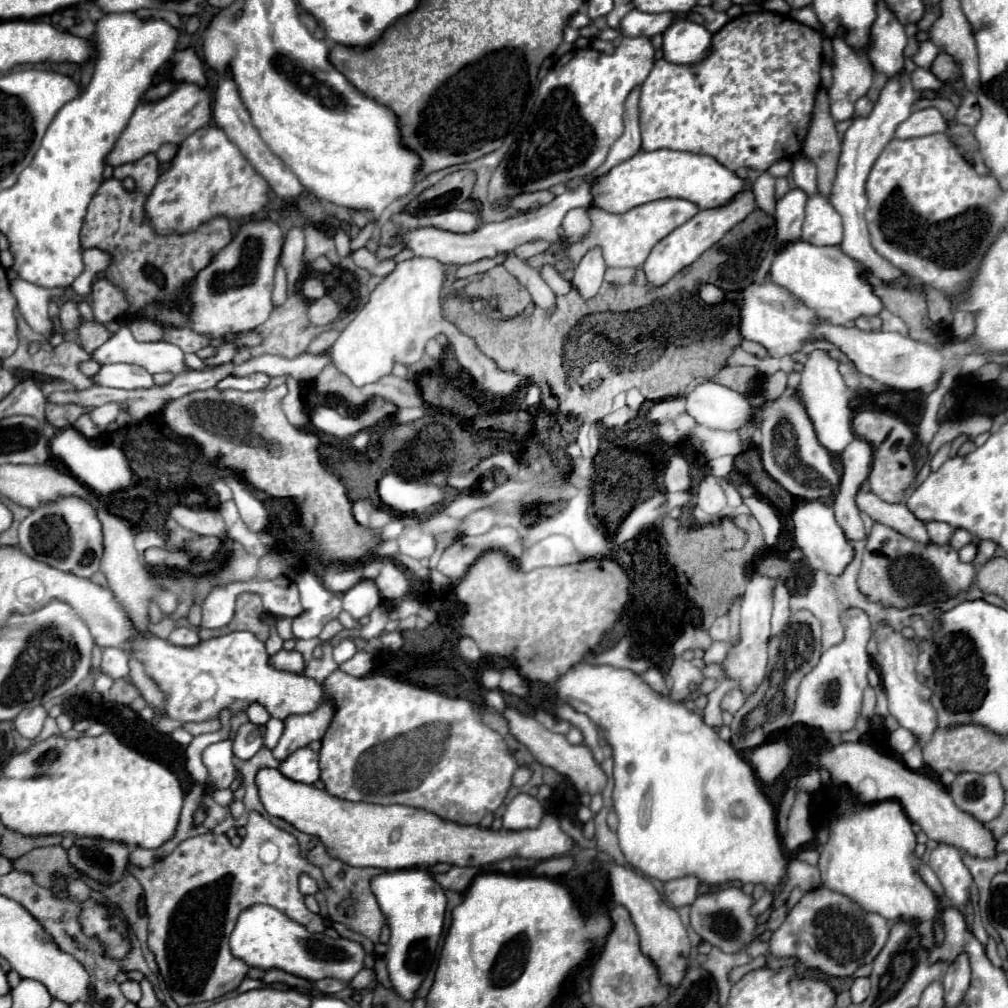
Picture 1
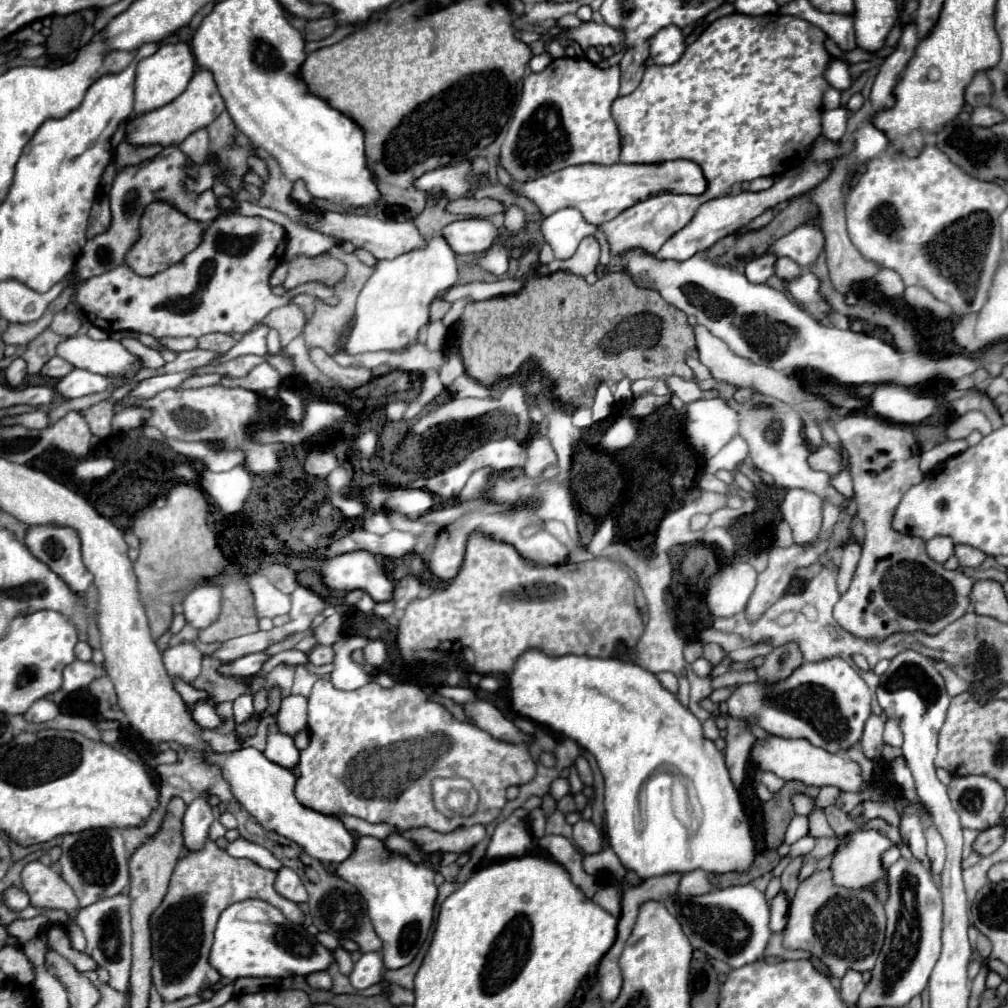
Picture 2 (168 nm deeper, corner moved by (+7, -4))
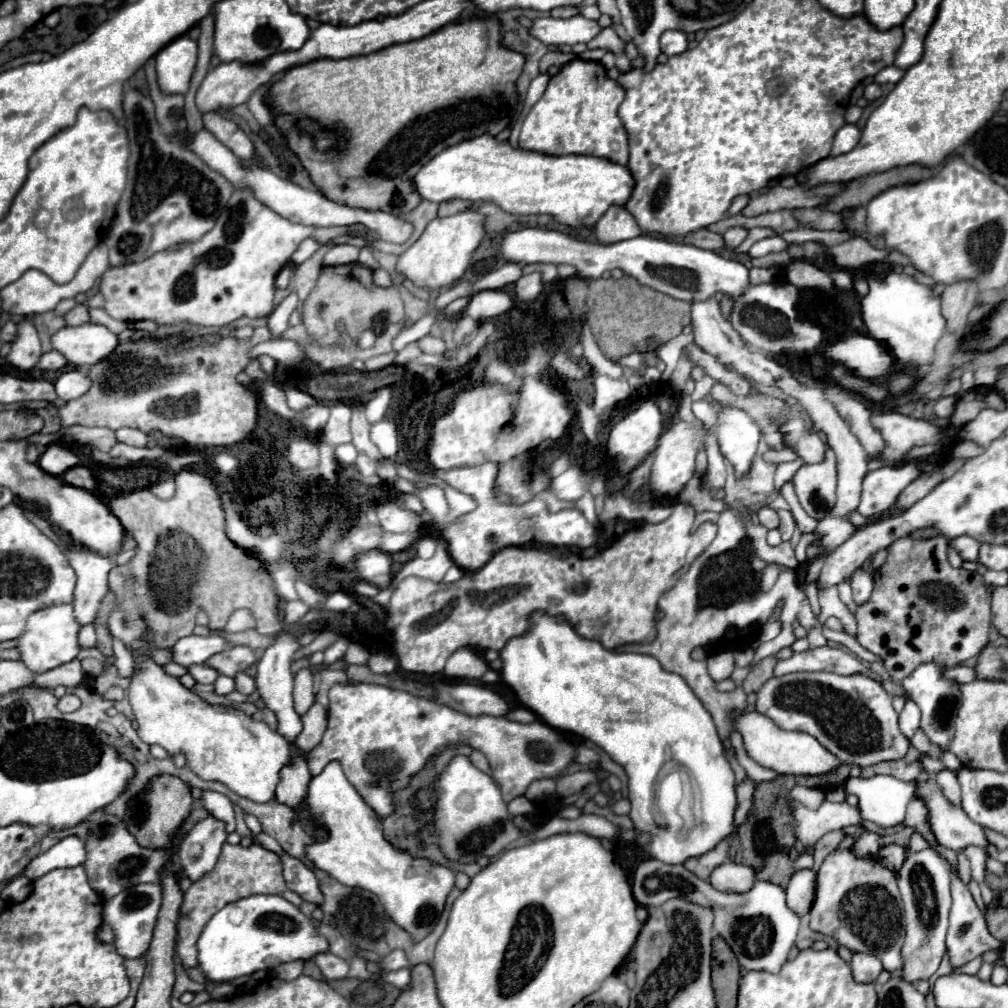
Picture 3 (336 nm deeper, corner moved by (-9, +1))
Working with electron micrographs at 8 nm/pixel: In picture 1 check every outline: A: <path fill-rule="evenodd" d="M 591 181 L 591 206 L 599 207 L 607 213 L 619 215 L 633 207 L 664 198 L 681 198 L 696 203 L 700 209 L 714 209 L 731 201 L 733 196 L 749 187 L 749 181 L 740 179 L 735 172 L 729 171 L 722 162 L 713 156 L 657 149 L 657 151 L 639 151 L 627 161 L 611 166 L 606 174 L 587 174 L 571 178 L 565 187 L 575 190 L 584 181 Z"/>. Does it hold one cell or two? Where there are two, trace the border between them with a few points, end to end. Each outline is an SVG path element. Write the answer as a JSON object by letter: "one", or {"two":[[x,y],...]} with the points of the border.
{"A":"one"}

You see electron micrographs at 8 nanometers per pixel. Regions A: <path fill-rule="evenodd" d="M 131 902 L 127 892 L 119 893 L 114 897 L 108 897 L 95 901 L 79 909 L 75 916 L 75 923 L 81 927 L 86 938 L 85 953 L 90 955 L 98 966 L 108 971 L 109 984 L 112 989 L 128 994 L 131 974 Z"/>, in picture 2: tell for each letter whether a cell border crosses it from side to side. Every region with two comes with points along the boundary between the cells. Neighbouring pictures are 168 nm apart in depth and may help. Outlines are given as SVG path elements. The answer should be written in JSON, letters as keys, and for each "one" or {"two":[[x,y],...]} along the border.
{"A":"one"}

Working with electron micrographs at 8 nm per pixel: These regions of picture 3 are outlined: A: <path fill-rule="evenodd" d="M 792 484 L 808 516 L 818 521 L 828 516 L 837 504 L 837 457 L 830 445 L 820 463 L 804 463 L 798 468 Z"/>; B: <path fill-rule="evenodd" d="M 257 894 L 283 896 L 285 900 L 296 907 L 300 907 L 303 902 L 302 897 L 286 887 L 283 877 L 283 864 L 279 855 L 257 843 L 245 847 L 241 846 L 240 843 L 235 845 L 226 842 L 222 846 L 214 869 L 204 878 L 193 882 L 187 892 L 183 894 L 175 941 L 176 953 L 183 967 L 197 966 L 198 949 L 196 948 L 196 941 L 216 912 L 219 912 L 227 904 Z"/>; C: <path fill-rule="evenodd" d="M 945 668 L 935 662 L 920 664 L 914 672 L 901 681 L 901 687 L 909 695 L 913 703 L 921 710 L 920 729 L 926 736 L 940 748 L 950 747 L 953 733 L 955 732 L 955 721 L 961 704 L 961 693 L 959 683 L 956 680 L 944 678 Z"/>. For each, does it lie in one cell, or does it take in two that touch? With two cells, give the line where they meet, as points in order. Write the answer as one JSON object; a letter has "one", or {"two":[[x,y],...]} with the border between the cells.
{"A":"one","B":"one","C":"one"}

